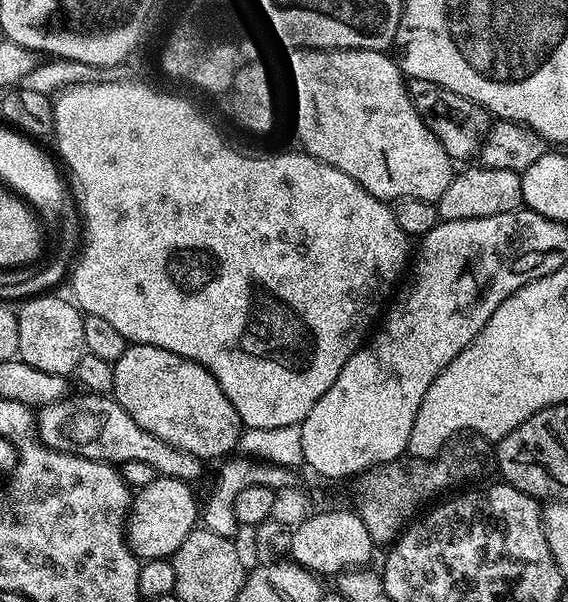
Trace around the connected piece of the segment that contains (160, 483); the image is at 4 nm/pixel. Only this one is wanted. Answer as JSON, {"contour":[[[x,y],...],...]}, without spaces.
{"contour":[[[158,477],[150,485],[139,488],[130,504],[130,514],[126,524],[128,546],[136,558],[167,559],[182,541],[198,527],[198,499],[192,496],[193,488],[177,479]]]}

